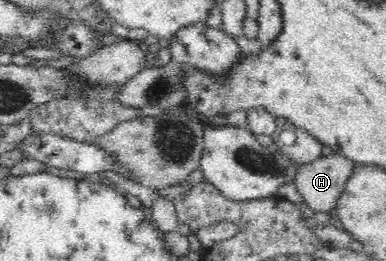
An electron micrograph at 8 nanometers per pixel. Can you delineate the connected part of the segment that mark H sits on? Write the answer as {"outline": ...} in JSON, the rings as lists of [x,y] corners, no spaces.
{"outline":[[[333,153],[302,165],[295,187],[303,202],[315,212],[330,212],[340,200],[353,170],[361,164],[348,157]]]}

